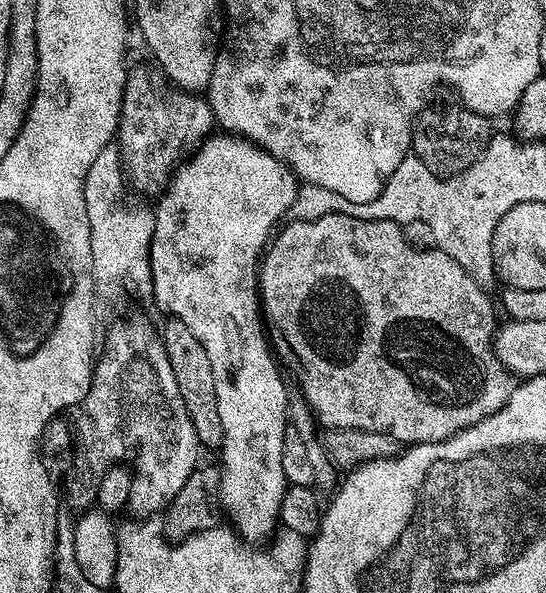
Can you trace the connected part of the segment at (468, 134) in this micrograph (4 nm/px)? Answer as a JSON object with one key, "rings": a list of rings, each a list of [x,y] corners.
{"rings":[[[454,104],[451,110],[423,109],[414,120],[413,157],[419,158],[424,168],[436,175],[459,174],[461,170],[467,170],[486,150],[490,126],[491,123],[483,114],[477,114],[458,104]]]}

